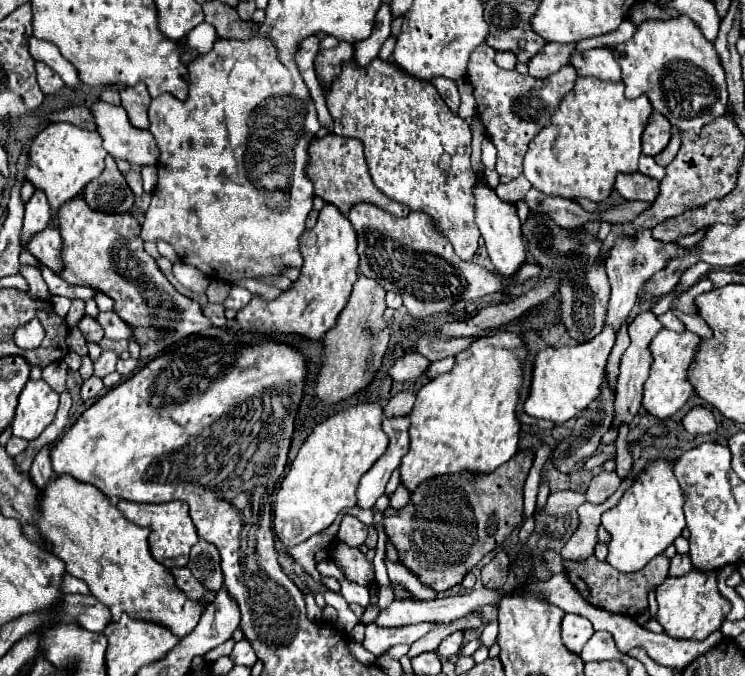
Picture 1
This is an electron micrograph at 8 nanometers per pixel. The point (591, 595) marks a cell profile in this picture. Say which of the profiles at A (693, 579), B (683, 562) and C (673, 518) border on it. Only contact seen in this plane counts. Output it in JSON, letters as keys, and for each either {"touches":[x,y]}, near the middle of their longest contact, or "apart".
{"A":{"touches":[662,582]},"B":{"touches":[668,568]},"C":{"touches":[631,572]}}

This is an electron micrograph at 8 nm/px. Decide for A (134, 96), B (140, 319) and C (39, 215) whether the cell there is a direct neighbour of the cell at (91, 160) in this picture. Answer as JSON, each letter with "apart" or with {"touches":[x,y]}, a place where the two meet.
{"A":"apart","B":{"touches":[62,206]},"C":{"touches":[47,204]}}

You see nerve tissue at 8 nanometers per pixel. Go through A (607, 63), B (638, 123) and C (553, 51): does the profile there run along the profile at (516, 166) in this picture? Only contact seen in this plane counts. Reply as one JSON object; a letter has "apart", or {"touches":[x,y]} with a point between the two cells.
{"A":{"touches":[574,68]},"B":{"touches":[546,125]},"C":{"touches":[547,75]}}

